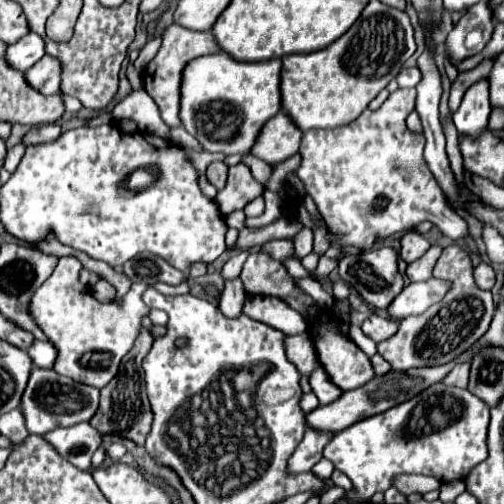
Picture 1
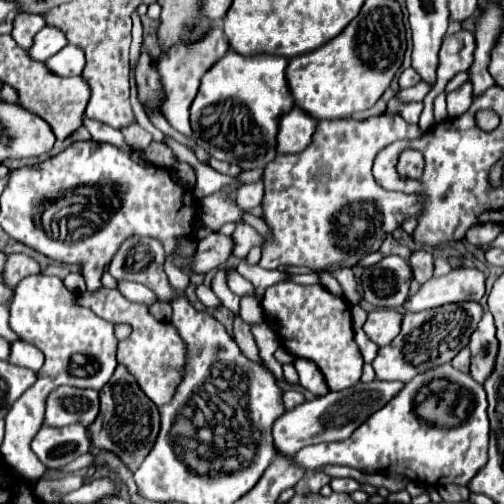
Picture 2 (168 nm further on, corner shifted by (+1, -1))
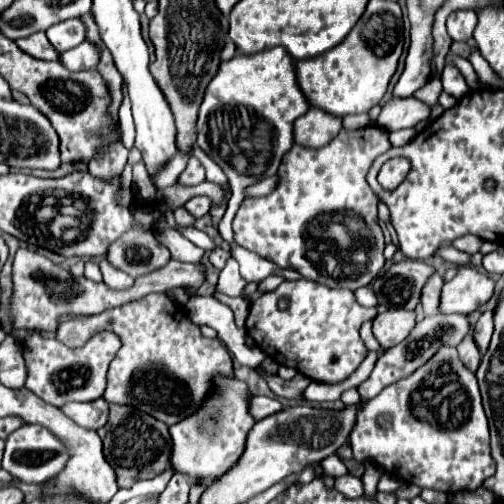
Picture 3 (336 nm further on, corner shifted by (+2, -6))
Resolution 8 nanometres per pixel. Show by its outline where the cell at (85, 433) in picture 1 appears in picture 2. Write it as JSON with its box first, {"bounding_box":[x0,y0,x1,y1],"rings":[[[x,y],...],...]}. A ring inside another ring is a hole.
{"bounding_box":[31,425,91,469],"rings":[[[43,425],[31,441],[31,451],[47,469],[67,465],[75,457],[87,453],[91,447],[83,425],[49,427]]]}

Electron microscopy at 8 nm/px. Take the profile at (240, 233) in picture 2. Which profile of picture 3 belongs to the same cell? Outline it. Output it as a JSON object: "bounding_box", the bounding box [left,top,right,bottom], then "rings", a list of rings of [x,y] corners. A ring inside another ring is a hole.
{"bounding_box":[210,248,232,270],"rings":[[[216,248],[216,250],[210,254],[210,262],[212,262],[218,270],[222,270],[222,268],[224,268],[224,264],[226,264],[226,260],[228,260],[230,256],[232,256],[232,254],[230,254],[230,250]]]}

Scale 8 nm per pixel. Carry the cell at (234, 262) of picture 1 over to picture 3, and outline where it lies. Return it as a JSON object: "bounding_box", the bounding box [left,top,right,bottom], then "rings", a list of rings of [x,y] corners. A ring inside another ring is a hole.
{"bounding_box":[214,292,248,328],"rings":[[[214,292],[214,298],[220,300],[222,304],[230,306],[230,310],[234,312],[234,318],[236,318],[236,326],[238,328],[244,328],[244,322],[246,322],[246,316],[248,316],[248,302],[246,300],[234,300],[234,298],[228,298],[220,292]]]}

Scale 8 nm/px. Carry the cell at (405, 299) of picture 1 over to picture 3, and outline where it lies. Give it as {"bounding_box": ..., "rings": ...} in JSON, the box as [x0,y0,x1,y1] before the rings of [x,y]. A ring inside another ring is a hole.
{"bounding_box":[440,266,494,314],"rings":[[[460,266],[458,274],[450,282],[444,282],[442,286],[440,312],[470,314],[478,306],[488,302],[492,292],[494,292],[494,282],[486,274],[470,266]]]}

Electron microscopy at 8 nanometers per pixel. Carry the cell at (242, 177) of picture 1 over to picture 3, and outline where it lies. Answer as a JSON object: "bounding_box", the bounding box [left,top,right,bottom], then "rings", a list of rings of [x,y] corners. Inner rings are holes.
{"bounding_box":[184,196,208,218],"rings":[[[194,196],[188,200],[188,204],[184,204],[184,208],[196,218],[202,218],[204,214],[208,214],[208,196]]]}

